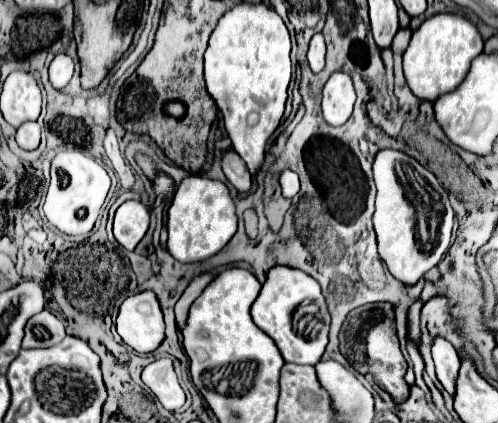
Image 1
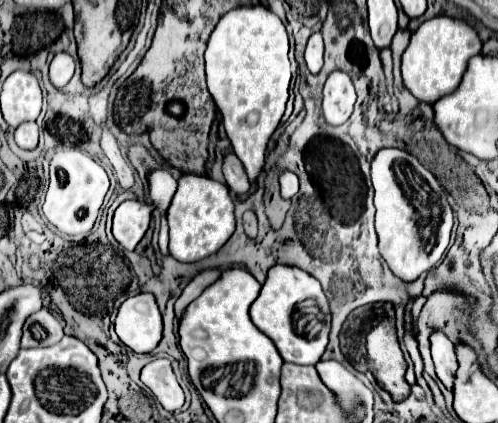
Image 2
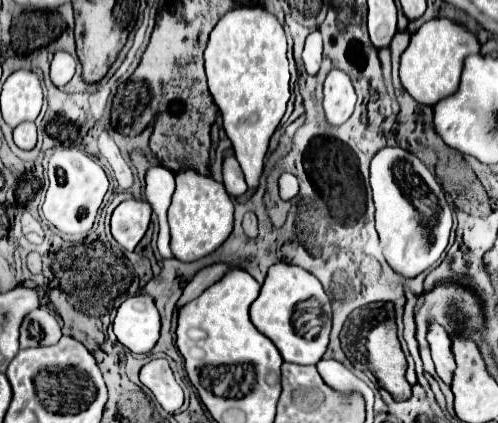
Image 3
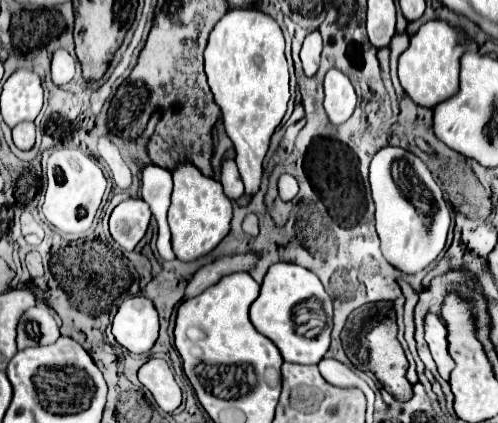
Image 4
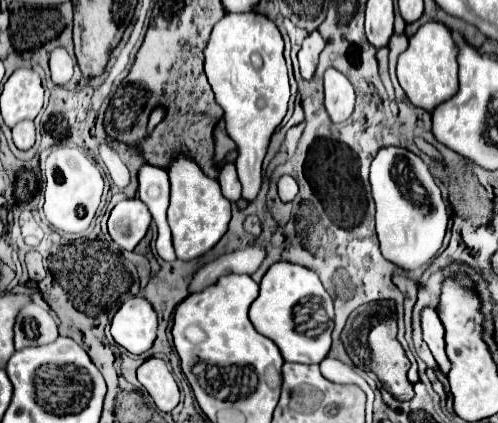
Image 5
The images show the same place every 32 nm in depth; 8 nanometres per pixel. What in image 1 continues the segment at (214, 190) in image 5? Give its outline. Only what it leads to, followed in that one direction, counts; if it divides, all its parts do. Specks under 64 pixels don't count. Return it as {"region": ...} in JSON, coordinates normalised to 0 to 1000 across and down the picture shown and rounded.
{"region":[[[373,416],[337,492],[337,596],[361,619],[402,619],[438,600],[470,558],[478,515],[458,440],[410,416]]]}

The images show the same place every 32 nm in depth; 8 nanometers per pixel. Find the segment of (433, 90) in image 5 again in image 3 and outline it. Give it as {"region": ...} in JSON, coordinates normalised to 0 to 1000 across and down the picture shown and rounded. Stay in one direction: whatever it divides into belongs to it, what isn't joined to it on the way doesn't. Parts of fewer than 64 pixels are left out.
{"region":[[[871,43],[843,61],[835,80],[823,90],[823,109],[811,118],[803,137],[803,194],[811,213],[851,251],[871,251],[884,236],[900,232],[920,213],[932,137],[940,128],[964,123],[964,104],[952,80],[944,80],[936,66],[896,47],[896,43]]]}

